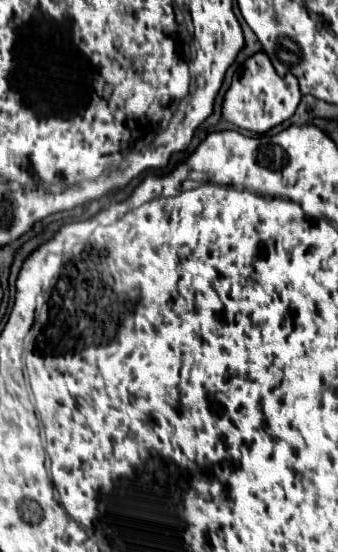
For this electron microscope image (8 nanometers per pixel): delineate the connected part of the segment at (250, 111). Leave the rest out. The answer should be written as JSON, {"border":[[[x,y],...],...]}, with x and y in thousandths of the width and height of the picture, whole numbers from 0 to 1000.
{"border":[[[766,94],[725,112],[713,145],[689,149],[683,159],[672,163],[660,181],[660,214],[719,236],[778,243],[814,232],[820,225],[855,217],[873,207],[885,181],[891,181],[891,167],[879,141],[867,134],[831,141],[814,130],[796,101],[784,101],[784,94]]]}

